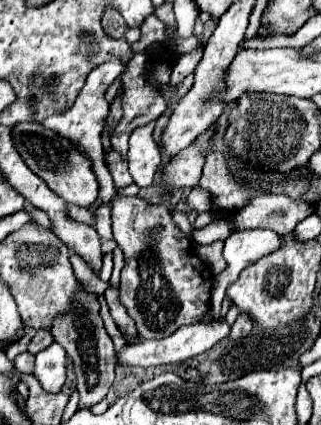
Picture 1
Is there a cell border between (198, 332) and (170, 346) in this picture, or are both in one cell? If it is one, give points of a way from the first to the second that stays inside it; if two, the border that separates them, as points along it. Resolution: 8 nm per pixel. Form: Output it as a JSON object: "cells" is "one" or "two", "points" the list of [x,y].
{"cells":"one","points":[[187,332]]}

